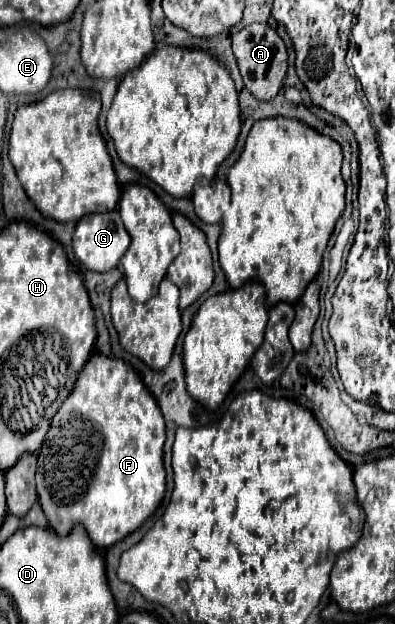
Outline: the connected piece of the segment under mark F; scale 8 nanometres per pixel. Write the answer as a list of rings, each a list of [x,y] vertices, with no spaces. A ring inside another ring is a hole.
[[[93,353],[87,367],[79,373],[71,395],[51,421],[47,439],[39,449],[35,481],[49,527],[59,535],[67,535],[75,523],[81,523],[99,549],[107,549],[133,533],[165,497],[163,443],[163,415],[141,377],[123,359]]]

